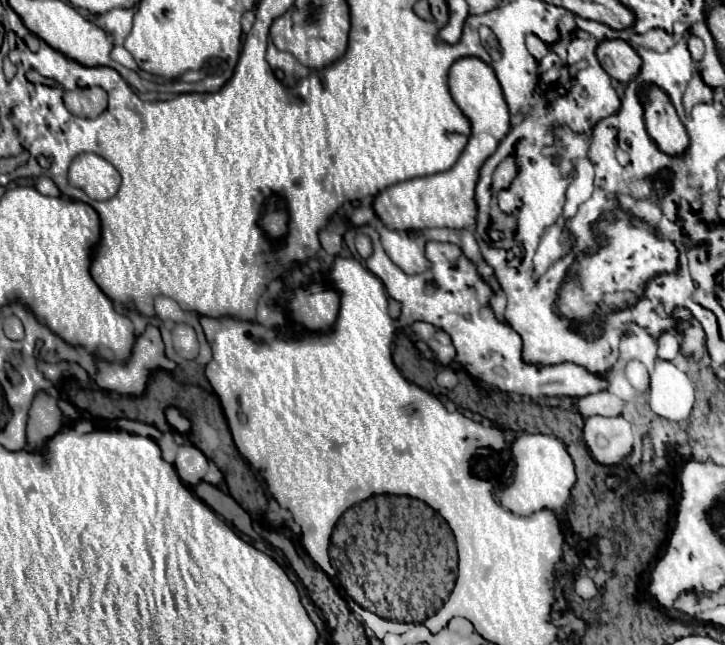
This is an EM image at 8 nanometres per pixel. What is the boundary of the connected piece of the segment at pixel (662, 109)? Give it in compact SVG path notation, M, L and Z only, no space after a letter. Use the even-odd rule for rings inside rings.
M651 87L649 97L645 99L645 125L661 153L679 157L689 149L689 135L661 89Z

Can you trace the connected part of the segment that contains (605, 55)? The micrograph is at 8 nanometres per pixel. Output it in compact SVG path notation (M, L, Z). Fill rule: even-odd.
M621 39L603 41L597 47L597 59L601 61L601 67L611 75L611 79L623 85L633 81L641 71L641 57L629 43Z

